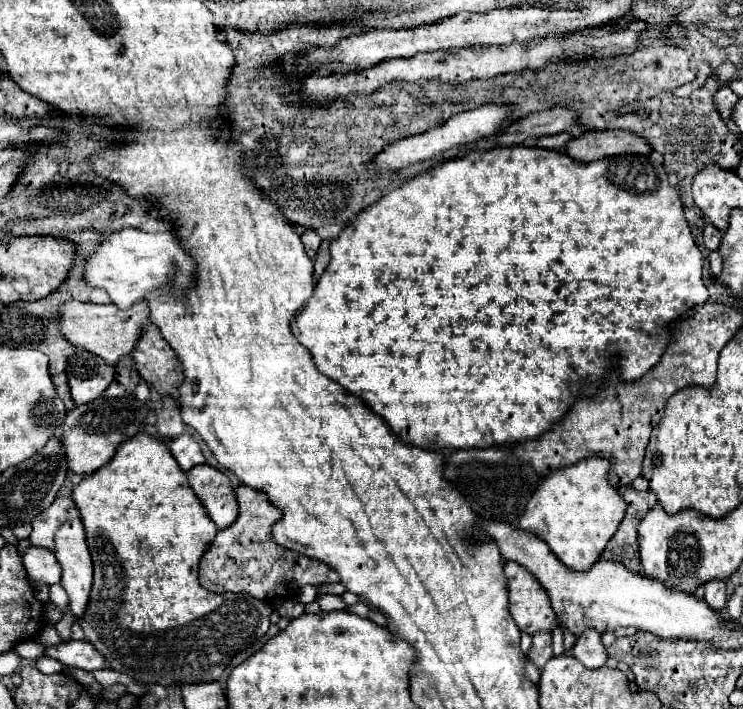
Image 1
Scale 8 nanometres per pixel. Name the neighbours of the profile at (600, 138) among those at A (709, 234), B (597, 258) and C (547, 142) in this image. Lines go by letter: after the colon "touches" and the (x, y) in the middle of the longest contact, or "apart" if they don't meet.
A: apart
B: touches (602, 158)
C: touches (567, 142)

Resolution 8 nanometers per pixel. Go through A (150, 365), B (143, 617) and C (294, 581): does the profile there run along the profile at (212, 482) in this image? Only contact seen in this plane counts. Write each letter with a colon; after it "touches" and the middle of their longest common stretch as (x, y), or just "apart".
A: apart
B: touches (200, 502)
C: touches (237, 513)

